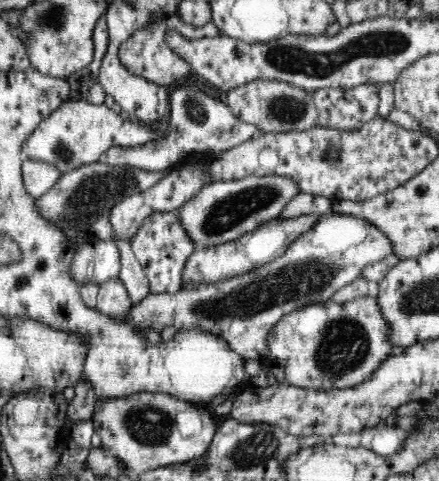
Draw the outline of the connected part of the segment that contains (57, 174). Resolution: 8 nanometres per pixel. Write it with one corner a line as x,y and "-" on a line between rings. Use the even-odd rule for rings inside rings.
24,158
21,168
22,181
25,183
26,191
35,198
48,193
64,174
62,171
56,170
52,164
28,158

